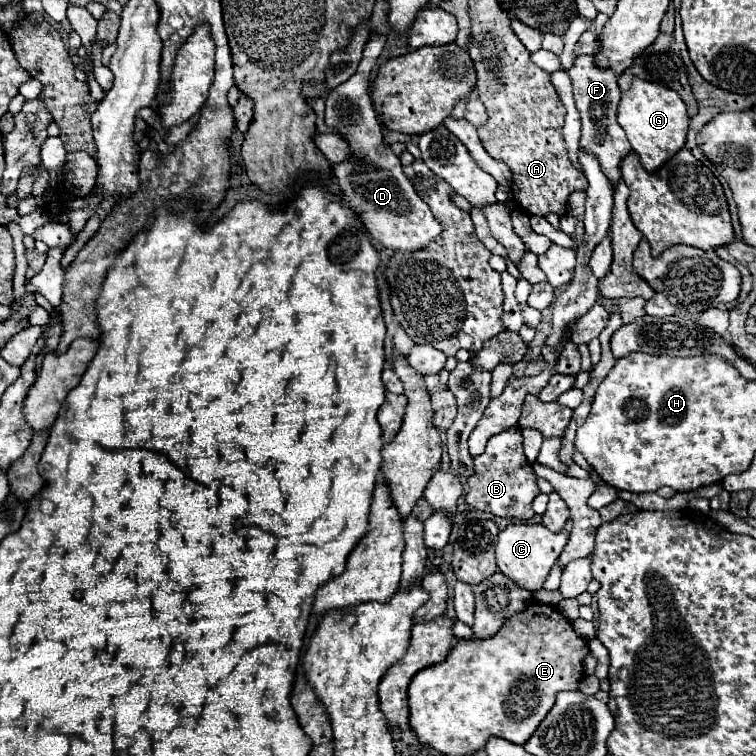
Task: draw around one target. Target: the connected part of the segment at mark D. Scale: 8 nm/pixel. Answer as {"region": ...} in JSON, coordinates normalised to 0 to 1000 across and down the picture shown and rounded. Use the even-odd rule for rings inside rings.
{"region":[[[493,44],[480,67],[480,78],[472,89],[472,97],[433,126],[430,163],[433,168],[440,168],[462,189],[462,197],[467,202],[459,213],[446,216],[440,221],[446,242],[462,274],[478,287],[491,313],[501,319],[507,327],[522,332],[525,329],[541,332],[541,329],[562,327],[586,303],[581,292],[573,287],[570,276],[562,271],[562,266],[549,255],[546,239],[536,234],[528,208],[507,187],[507,165],[501,163],[501,155],[493,147],[488,131],[488,99],[496,89],[499,75],[509,62],[509,54],[512,49]]]}

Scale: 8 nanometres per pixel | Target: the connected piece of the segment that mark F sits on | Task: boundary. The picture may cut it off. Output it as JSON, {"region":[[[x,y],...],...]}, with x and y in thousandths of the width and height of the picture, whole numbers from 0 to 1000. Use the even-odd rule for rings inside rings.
{"region":[[[771,73],[761,78],[761,86],[750,94],[755,112],[758,112],[758,128],[761,139],[769,149],[769,192],[782,202],[792,218],[798,221],[798,229],[803,229],[803,237],[808,239],[808,247],[813,250],[813,239],[821,237],[819,229],[819,213],[835,200],[835,192],[827,181],[827,173],[816,165],[816,139],[821,131],[821,118],[816,112],[816,99],[808,91],[792,91],[784,83],[782,73]]]}

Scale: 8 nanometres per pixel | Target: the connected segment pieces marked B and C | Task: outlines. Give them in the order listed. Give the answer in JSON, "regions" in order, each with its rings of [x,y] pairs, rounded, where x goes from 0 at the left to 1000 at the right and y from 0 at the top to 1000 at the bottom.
{"regions":[[[[687,565],[668,567],[647,581],[639,602],[628,604],[628,628],[618,634],[618,665],[634,676],[644,676],[657,684],[697,689],[708,681],[702,665],[713,655],[702,612],[692,599],[692,578]]],[[[676,692],[657,710],[655,737],[657,737],[660,755],[665,761],[671,761],[676,769],[681,769],[681,774],[687,774],[697,782],[710,782],[721,771],[721,766],[724,766],[729,750],[734,747],[734,742],[739,739],[739,734],[745,729],[745,721],[750,721],[750,702],[729,705],[718,694]]]]}

